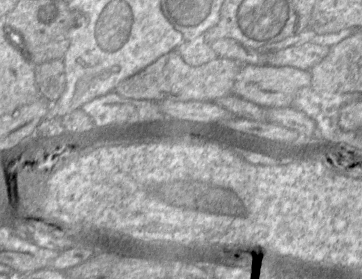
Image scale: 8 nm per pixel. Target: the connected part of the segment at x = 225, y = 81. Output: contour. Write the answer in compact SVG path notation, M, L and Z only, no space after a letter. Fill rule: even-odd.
M170 51L140 72L120 82L114 92L137 100L161 101L172 98L182 101L215 102L217 99L230 95L241 64L229 58L217 57L200 66L190 66L176 51Z

